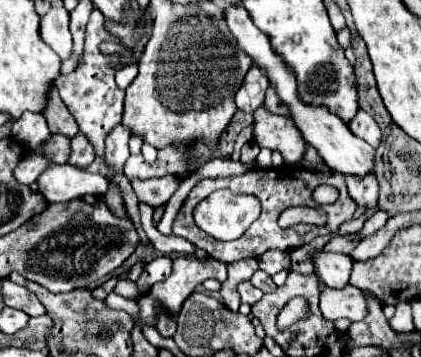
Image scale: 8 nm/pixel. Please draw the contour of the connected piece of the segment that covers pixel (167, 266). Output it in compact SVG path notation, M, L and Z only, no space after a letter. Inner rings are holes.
M170 256L154 258L150 264L144 266L144 272L140 274L140 284L144 284L146 288L150 288L156 282L166 280L170 276L170 270L172 270L172 258Z

